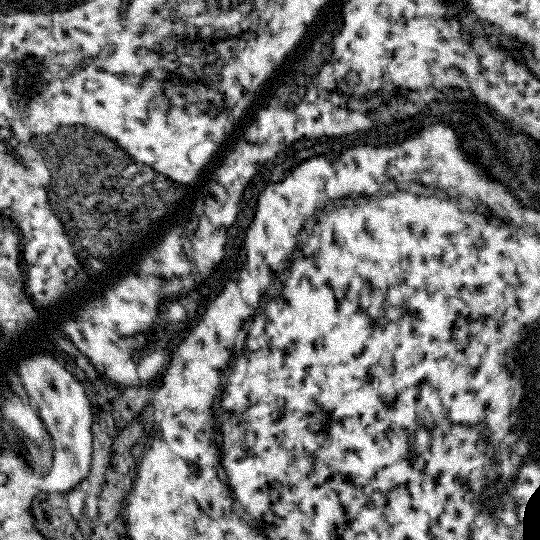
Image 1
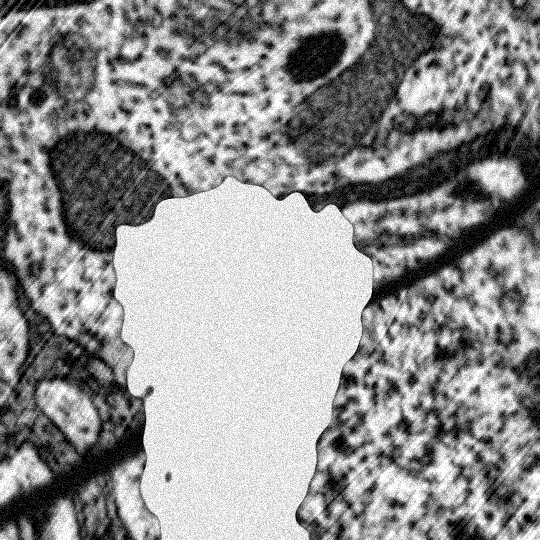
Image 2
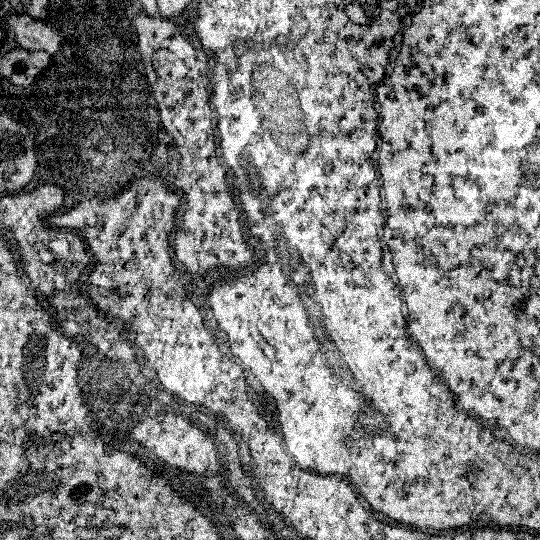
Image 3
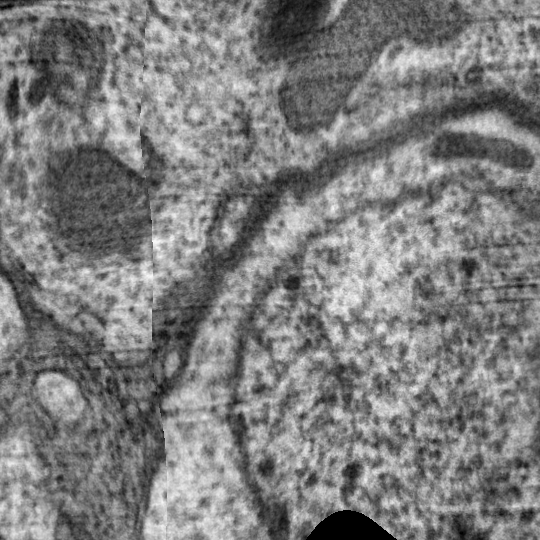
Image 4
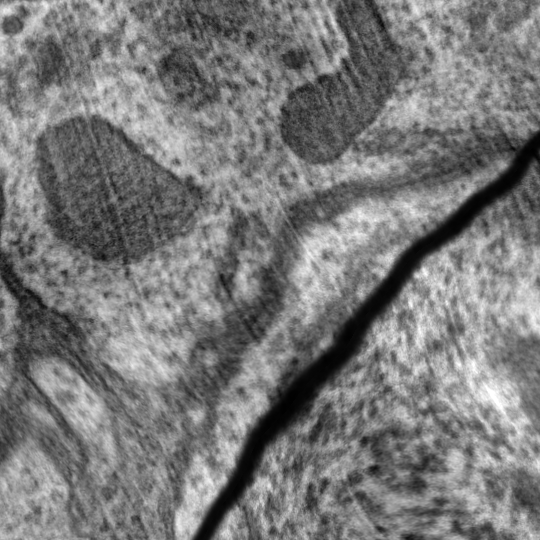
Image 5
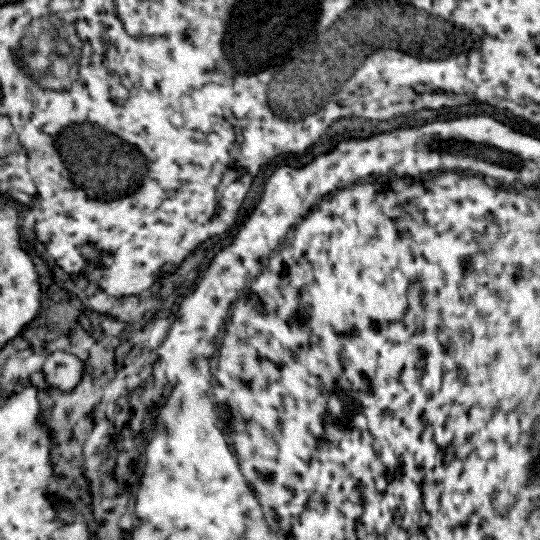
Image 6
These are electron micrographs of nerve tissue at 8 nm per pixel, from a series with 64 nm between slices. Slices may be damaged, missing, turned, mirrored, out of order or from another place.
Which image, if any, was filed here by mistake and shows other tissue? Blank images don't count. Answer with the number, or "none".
3

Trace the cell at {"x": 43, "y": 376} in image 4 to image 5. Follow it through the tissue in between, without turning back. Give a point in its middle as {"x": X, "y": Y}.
{"x": 82, "y": 408}

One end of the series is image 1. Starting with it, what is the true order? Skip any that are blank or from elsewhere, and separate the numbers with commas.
1, 5, 2, 4, 6

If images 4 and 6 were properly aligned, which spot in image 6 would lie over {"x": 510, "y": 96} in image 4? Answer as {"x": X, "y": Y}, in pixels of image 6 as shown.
{"x": 499, "y": 110}

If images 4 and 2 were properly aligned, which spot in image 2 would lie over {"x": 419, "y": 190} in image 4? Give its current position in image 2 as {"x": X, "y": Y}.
{"x": 438, "y": 228}

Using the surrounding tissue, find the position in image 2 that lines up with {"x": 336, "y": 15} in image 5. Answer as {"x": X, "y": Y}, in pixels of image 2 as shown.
{"x": 360, "y": 0}

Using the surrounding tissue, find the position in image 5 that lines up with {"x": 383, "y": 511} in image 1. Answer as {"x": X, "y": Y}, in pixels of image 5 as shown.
{"x": 367, "y": 516}

